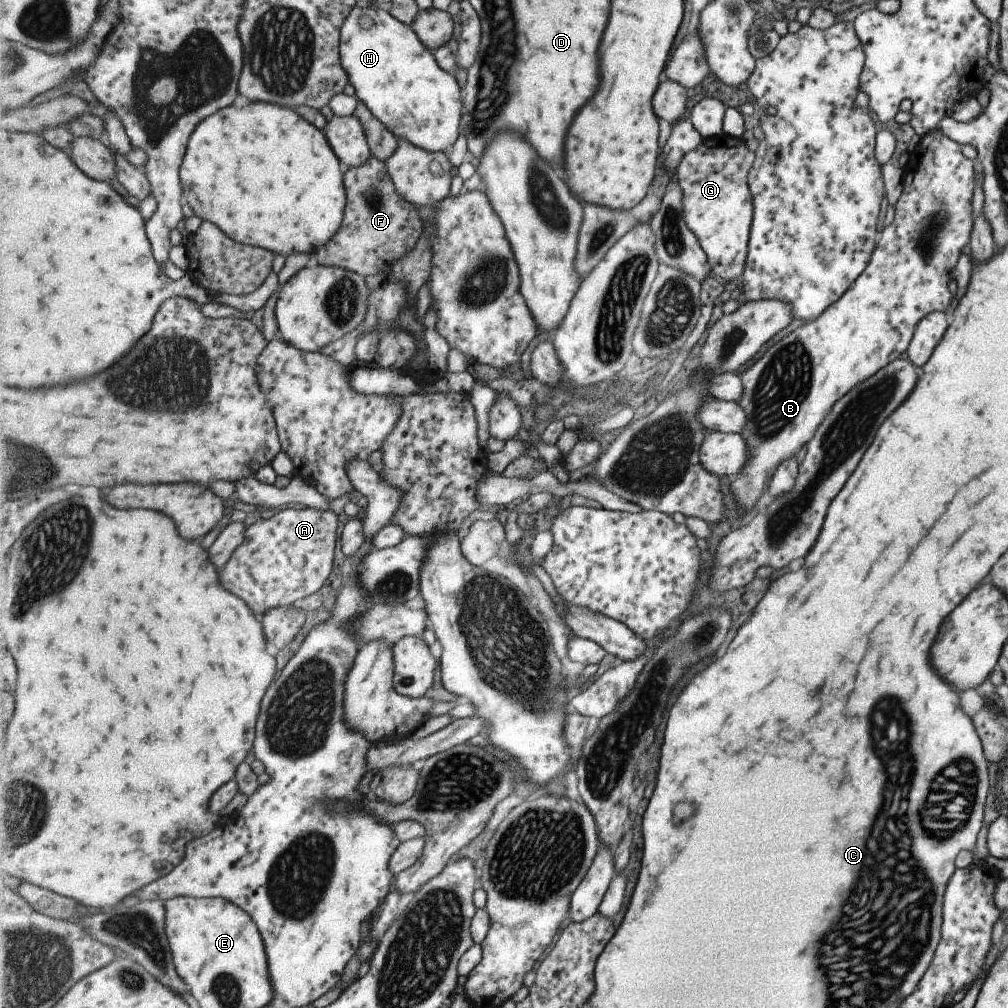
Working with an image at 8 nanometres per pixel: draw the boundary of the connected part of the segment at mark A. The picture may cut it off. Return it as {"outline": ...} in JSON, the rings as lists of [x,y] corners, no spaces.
{"outline":[[[290,506],[270,519],[259,519],[246,528],[245,540],[220,570],[227,590],[240,596],[256,614],[295,604],[323,588],[333,572],[339,520],[334,510]]]}

